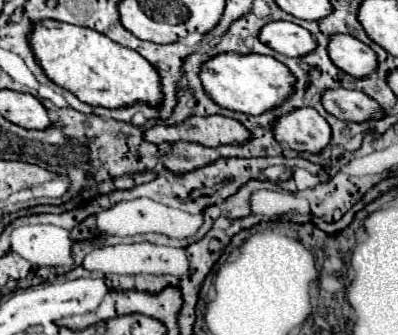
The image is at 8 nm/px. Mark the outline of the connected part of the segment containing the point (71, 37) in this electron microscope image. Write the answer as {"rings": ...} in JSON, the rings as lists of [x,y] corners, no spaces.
{"rings":[[[44,19],[32,25],[28,41],[46,77],[88,105],[124,107],[138,101],[150,105],[162,101],[158,71],[134,49],[128,49],[94,29]]]}

